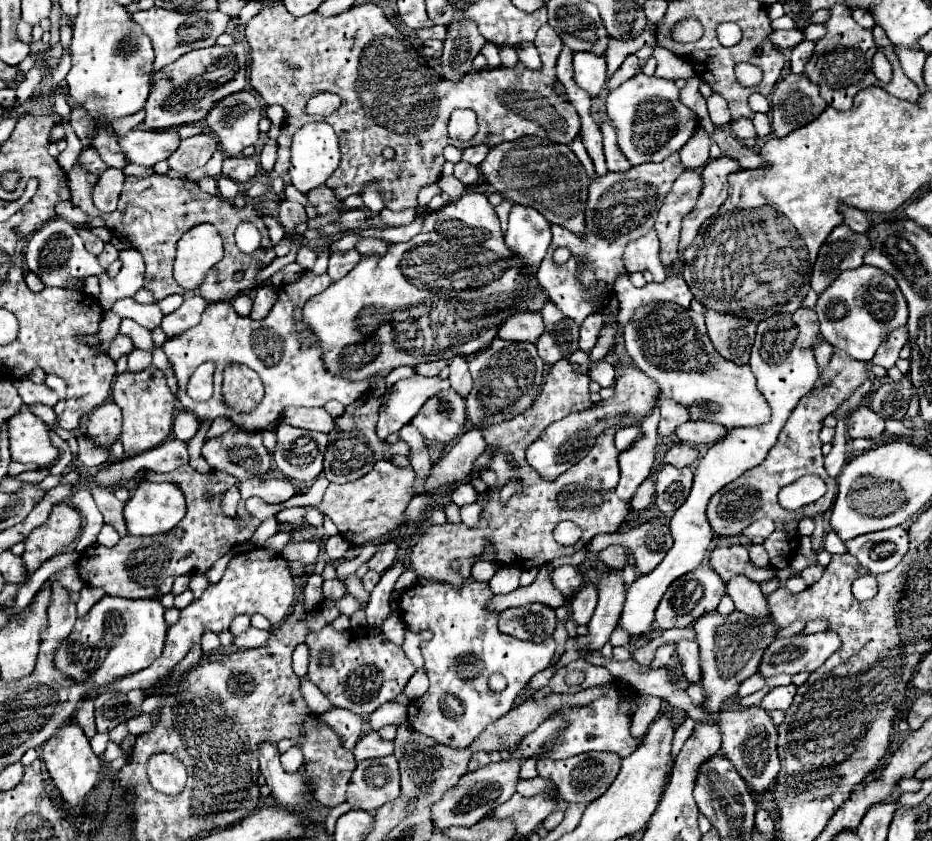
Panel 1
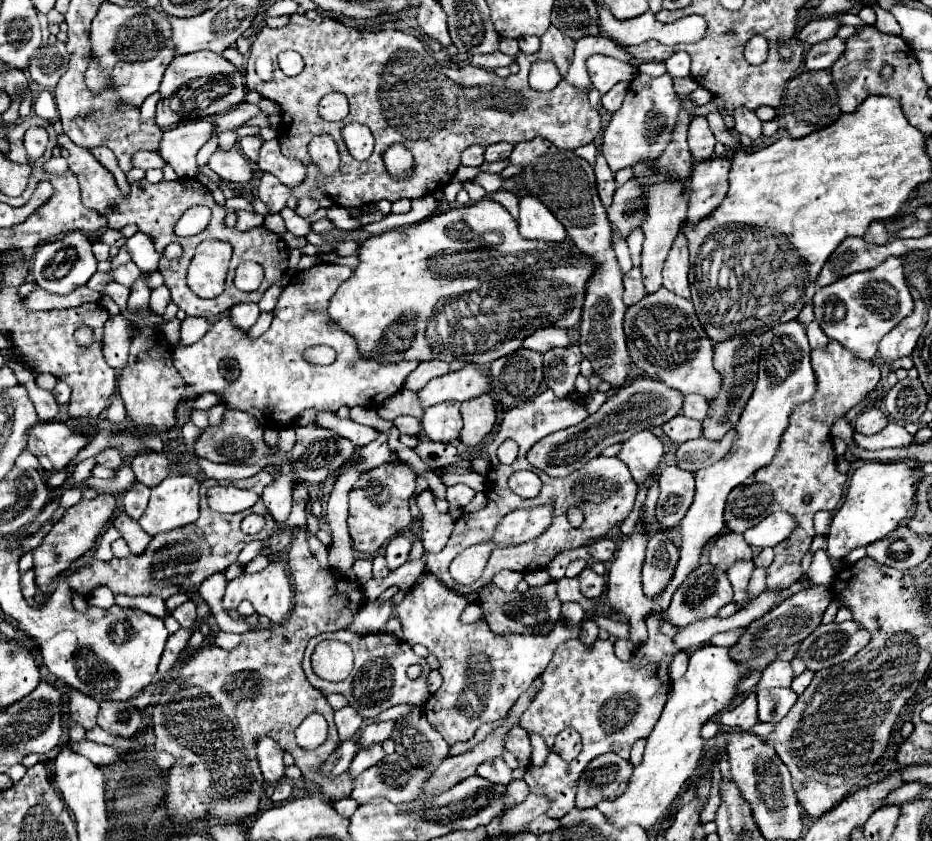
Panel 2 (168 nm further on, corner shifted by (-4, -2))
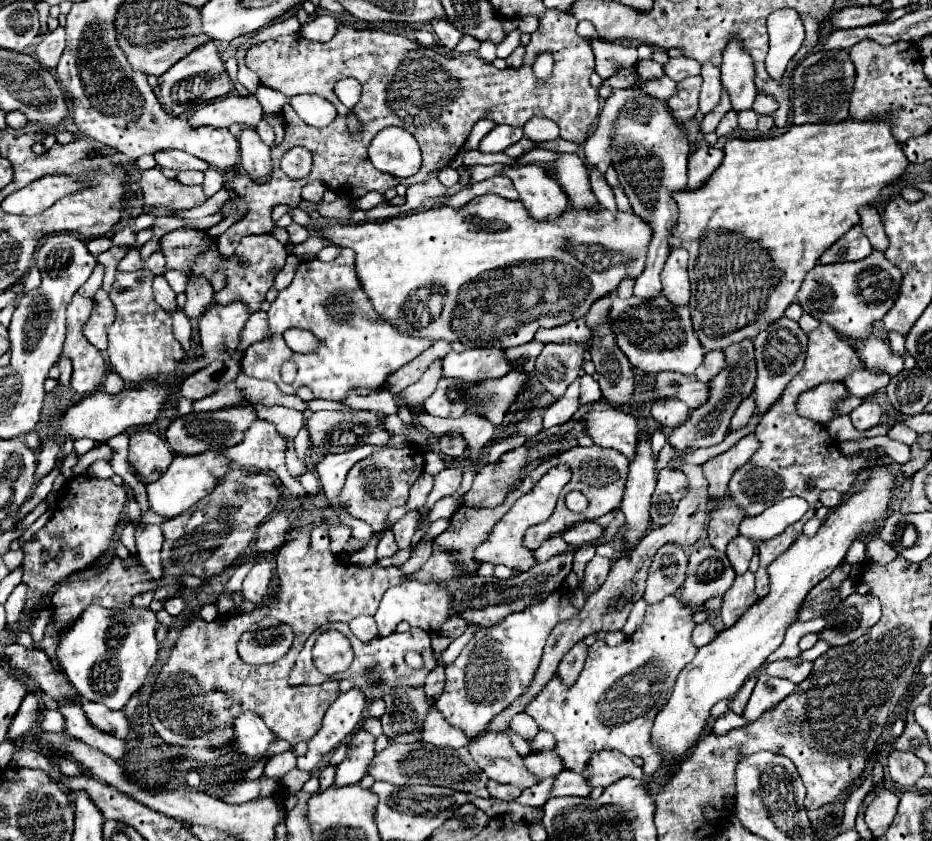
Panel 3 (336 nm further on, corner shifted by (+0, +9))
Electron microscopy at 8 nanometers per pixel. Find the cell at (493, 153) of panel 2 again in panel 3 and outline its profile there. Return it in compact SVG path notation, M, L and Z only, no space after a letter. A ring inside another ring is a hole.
M495 126L479 144L479 152L503 152L507 146L513 146L515 142L519 142L523 138L523 128L515 128L515 126Z

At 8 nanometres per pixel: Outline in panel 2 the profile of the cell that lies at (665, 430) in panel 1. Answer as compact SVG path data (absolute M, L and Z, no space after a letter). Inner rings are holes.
M685 395L685 401L683 401L683 407L681 407L681 413L685 417L691 417L691 419L705 419L707 417L707 401L701 399L701 395Z

